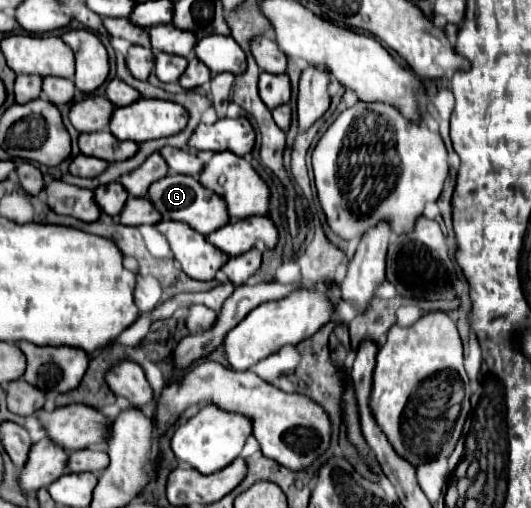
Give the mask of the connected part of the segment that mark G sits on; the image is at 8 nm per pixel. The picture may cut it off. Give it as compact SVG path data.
M166 175L158 179L156 183L150 185L146 197L154 205L154 209L158 209L162 219L182 221L190 225L194 231L198 231L200 235L210 235L214 229L220 229L222 225L228 223L226 205L222 205L222 199L214 197L214 193L198 185L198 181L188 175Z

